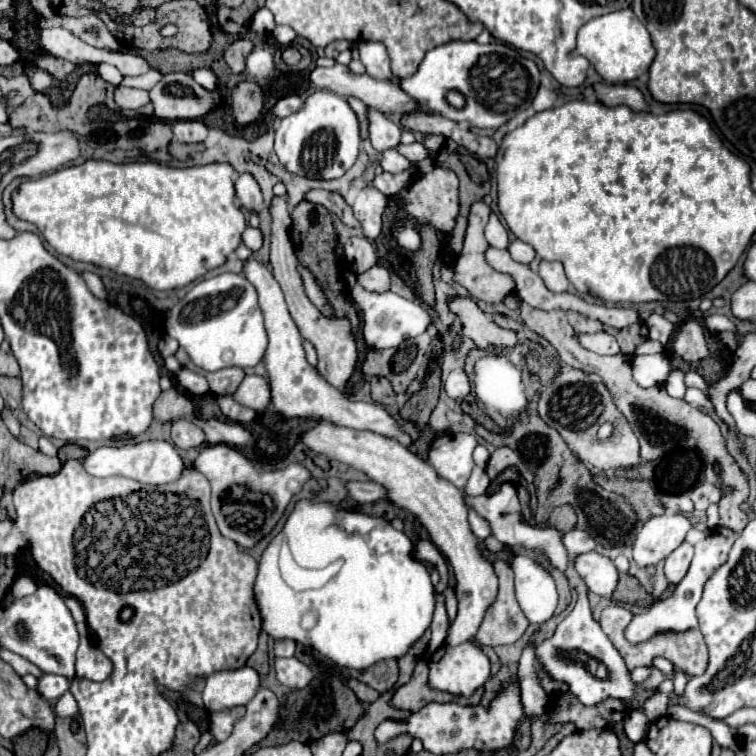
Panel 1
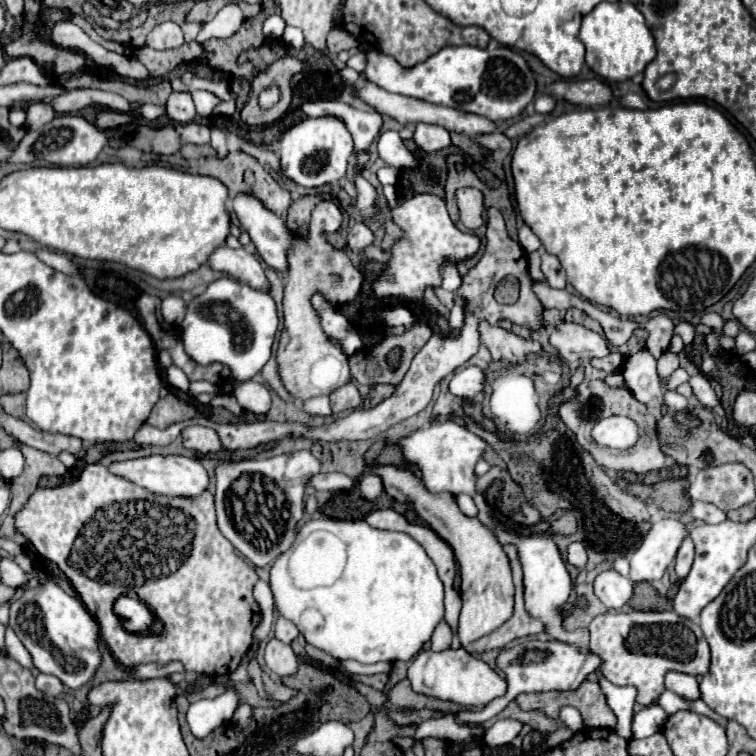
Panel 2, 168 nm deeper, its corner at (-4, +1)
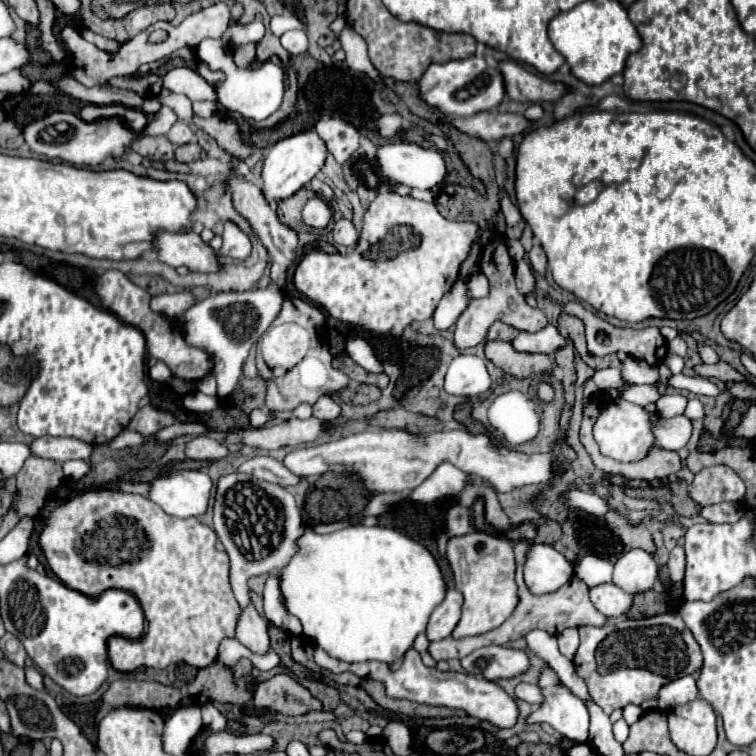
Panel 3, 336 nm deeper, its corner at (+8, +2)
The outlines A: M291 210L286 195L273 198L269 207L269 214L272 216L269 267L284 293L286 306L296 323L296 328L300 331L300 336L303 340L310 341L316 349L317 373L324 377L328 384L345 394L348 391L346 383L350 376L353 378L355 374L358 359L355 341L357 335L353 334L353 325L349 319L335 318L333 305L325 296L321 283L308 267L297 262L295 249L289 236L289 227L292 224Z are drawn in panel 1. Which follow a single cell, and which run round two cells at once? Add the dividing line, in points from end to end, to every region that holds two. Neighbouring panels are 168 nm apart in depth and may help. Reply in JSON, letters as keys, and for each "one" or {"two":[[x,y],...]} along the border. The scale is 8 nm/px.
{"A":{"two":[[298,262],[296,269],[302,281],[305,296],[321,314],[334,318]]}}

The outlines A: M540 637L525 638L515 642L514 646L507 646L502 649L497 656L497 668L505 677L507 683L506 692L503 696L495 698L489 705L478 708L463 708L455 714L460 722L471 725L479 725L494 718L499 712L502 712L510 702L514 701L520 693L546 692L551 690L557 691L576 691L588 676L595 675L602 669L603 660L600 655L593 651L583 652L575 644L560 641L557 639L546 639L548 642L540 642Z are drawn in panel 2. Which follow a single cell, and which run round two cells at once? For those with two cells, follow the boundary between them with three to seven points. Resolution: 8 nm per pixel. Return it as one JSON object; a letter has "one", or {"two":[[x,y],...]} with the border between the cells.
{"A":"one"}

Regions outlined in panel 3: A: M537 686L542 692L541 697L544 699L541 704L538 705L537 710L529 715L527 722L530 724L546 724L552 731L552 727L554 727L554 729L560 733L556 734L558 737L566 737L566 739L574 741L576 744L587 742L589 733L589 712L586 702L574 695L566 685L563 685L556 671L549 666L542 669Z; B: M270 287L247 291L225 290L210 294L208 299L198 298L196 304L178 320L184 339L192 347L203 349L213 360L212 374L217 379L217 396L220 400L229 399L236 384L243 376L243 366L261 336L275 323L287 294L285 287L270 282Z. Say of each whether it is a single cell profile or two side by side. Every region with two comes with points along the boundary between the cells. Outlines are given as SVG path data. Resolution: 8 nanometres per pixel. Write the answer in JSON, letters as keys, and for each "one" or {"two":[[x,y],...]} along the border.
{"A":"one","B":"one"}

